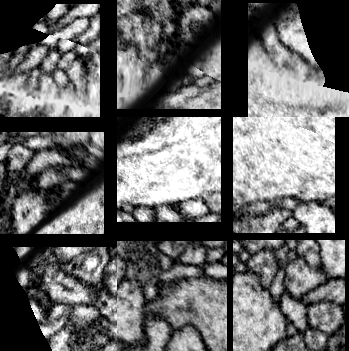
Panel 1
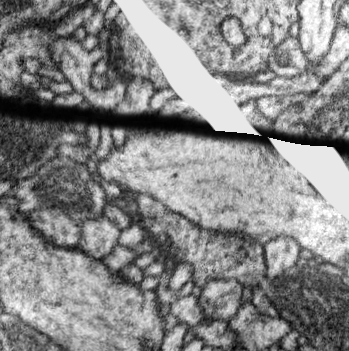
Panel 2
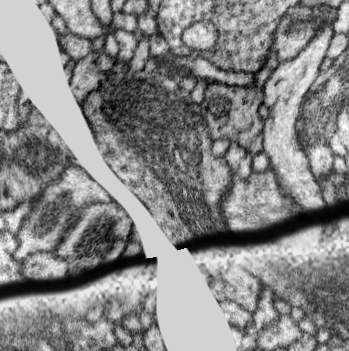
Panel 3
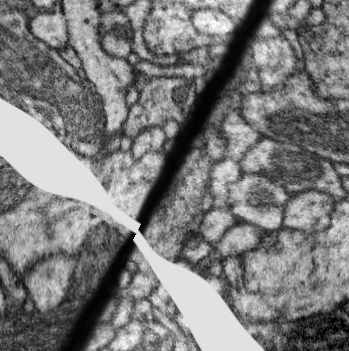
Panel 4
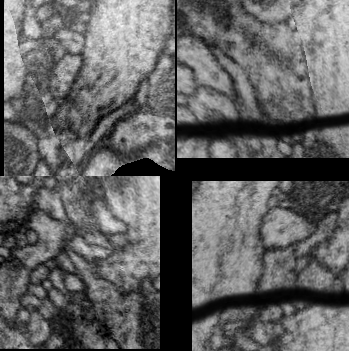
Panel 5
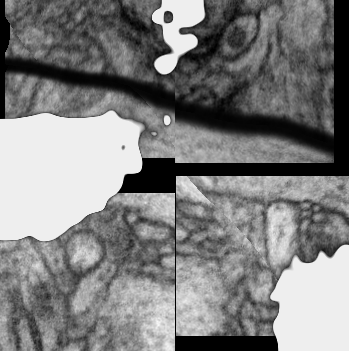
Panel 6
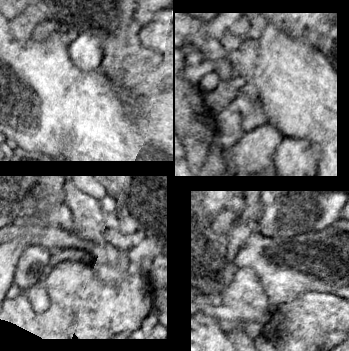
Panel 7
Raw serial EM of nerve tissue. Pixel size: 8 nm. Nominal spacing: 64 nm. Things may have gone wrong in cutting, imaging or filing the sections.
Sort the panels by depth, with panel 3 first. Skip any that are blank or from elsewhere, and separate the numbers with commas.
3, 4, 7, 2, 5, 6, 1

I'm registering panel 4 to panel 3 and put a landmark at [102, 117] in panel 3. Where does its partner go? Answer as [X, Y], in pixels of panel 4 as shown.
[245, 88]

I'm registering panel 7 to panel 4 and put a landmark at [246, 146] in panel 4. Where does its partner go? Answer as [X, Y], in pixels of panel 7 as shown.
[255, 222]

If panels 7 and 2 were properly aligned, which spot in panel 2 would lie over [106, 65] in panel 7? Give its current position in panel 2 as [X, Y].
[258, 246]

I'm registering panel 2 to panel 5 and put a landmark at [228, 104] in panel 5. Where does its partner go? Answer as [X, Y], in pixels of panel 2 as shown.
[297, 72]

